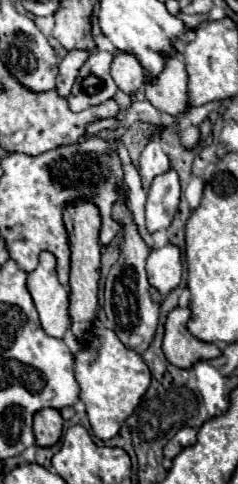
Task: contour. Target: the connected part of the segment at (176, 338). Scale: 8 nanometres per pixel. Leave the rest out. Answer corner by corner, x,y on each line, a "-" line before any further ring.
176,306
164,324
164,340
162,340
162,350
168,358
170,364
178,368
190,368
198,360
210,360
220,356
220,348
210,342
202,342
194,338
186,322
190,318
190,308
180,308

